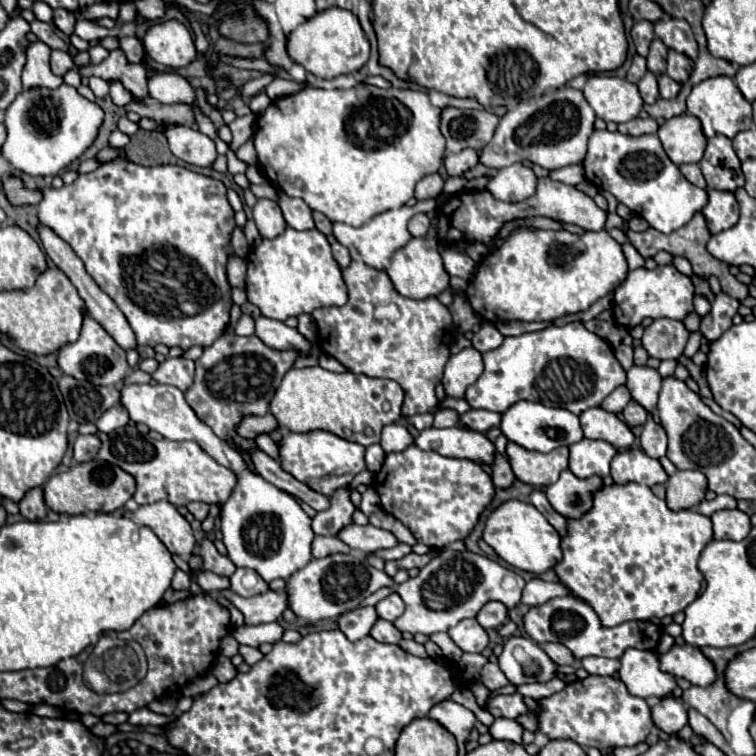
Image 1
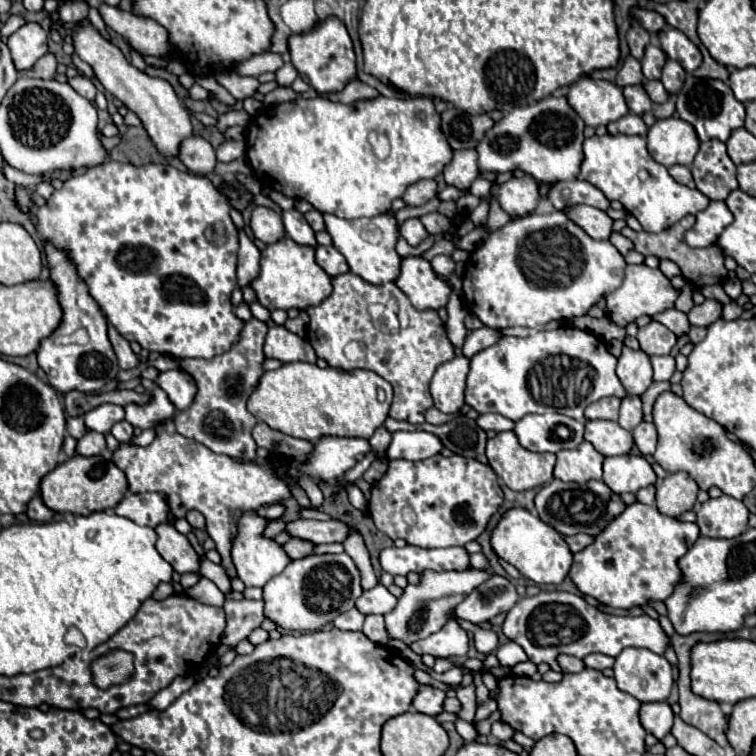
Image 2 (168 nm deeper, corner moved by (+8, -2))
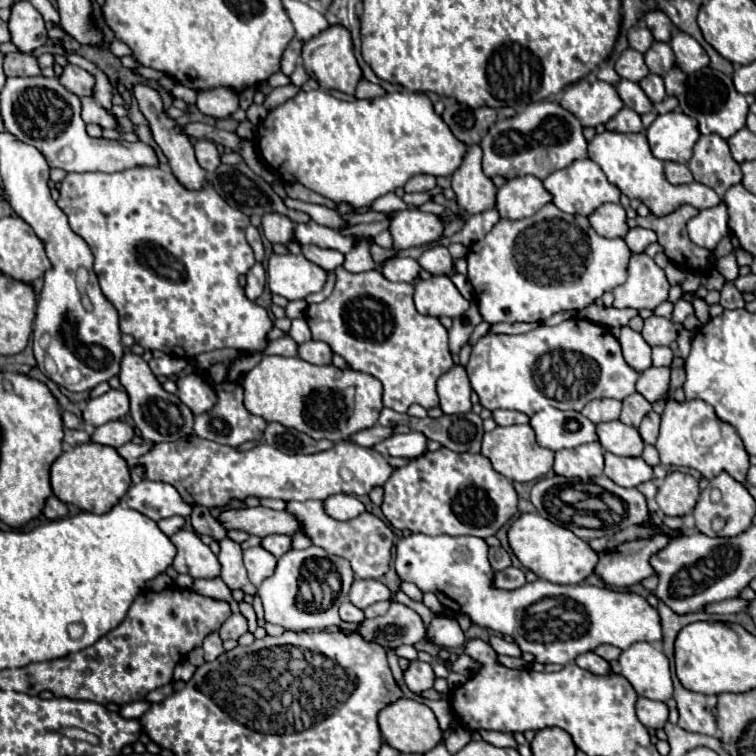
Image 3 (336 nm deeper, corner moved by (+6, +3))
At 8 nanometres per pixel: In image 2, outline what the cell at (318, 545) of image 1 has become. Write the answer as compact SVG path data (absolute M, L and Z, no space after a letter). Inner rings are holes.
M291 538L291 540L289 540L289 542L285 542L283 546L285 546L285 554L289 554L289 558L291 558L291 560L305 558L305 556L313 554L313 544L311 544L311 542L305 542L305 540Z

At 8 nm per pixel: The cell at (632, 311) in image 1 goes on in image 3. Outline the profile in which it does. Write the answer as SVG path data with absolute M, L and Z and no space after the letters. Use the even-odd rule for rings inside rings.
M645 253L631 255L629 261L629 277L623 285L619 285L613 295L613 307L617 309L655 309L669 295L669 281L665 271L655 265L651 257Z

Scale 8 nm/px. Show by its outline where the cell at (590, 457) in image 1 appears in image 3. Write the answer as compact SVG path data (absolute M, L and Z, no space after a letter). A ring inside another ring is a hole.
M599 443L561 449L555 453L555 473L563 477L599 477L603 473L603 449Z

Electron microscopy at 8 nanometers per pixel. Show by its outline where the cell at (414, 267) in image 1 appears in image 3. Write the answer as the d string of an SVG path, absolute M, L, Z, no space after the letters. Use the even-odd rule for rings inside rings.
M445 275L417 279L413 287L415 287L415 307L423 315L459 317L471 307L471 303L457 291L453 281Z

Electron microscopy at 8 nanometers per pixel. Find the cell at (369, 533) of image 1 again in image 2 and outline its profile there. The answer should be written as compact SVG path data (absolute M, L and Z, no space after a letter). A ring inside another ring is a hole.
M305 518L287 522L285 532L291 534L293 538L301 538L301 540L307 540L311 544L343 542L347 538L347 534L349 534L347 526L343 522L339 522L339 520L321 522L321 520L305 520Z

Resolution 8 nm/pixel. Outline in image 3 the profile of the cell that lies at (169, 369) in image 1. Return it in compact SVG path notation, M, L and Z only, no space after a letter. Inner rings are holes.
M189 373L185 377L179 377L177 381L177 397L195 413L205 413L207 409L211 409L211 405L215 403L215 391L211 389L211 385L197 373Z

